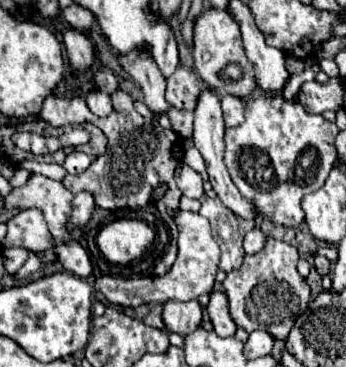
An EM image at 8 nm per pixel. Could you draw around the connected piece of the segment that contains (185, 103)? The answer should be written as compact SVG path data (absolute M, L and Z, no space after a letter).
M179 65L171 77L167 77L167 101L175 109L193 111L201 93L201 79L185 65Z

